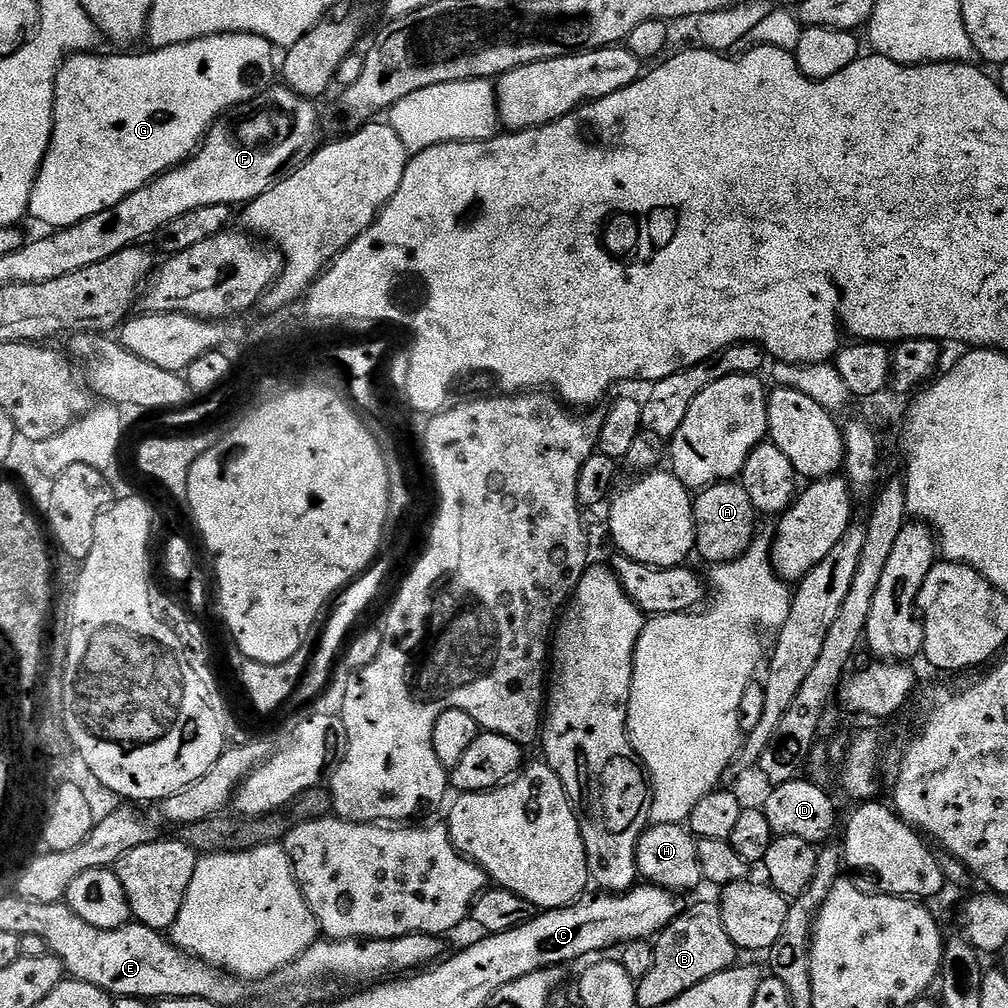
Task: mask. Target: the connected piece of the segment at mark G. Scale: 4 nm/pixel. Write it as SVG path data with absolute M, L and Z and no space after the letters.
M227 32L217 36L198 38L194 42L182 42L178 46L152 48L148 52L140 52L137 56L96 56L97 54L73 54L67 59L56 75L56 97L54 98L54 122L52 123L52 141L48 147L46 158L38 170L38 178L34 182L34 190L30 194L28 216L38 223L45 224L45 229L59 230L72 228L78 222L90 218L94 214L109 212L122 198L134 194L142 186L146 186L163 172L169 172L183 164L196 152L204 142L204 135L212 129L215 120L219 120L226 112L250 102L255 96L261 96L266 89L273 87L278 76L278 56L273 44L266 38L246 34L245 32Z

